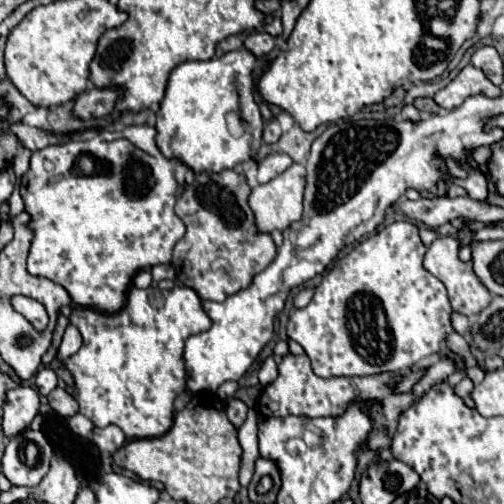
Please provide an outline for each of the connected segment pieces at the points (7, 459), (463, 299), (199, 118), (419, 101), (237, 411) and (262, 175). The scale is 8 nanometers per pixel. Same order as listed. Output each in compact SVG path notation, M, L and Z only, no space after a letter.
M28 428L18 436L10 438L6 444L6 450L2 456L2 472L14 486L36 486L50 470L46 456L42 458L40 454L36 462L26 458L26 446L30 442L36 442L36 438L40 438L40 434L34 434Z
M454 236L436 238L426 250L424 268L446 286L454 312L464 314L464 316L476 316L490 304L492 294L488 292L488 288L484 288L484 284L480 284L480 278L472 272L472 260L462 262L458 258L458 250L460 250L460 240L458 238L454 238Z
M246 48L226 52L206 62L182 62L168 78L160 110L156 114L156 144L170 160L180 160L192 172L220 172L252 158L250 130L234 138L226 128L226 112L236 110L240 120L262 120L252 98L252 70L256 58Z
M416 98L414 106L422 112L422 114L438 114L440 106L432 100L432 98Z
M232 398L232 400L228 402L228 406L226 406L226 412L228 412L228 420L230 420L236 428L240 428L242 422L246 420L246 412L248 412L248 408L246 408L246 404L244 404L242 400Z
M282 152L268 154L260 164L258 164L258 182L264 184L272 178L276 178L280 172L284 172L292 164L290 156L284 156Z

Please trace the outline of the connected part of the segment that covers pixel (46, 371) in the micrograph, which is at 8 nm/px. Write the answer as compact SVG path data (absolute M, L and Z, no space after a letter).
M46 366L46 368L38 370L38 374L36 374L36 386L38 386L40 394L48 396L56 388L56 384L58 384L58 378L56 378L56 374L54 374L52 368Z

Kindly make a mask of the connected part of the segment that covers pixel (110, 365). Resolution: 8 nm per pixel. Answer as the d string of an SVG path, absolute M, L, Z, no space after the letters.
M132 286L128 290L126 308L122 308L120 312L104 314L92 308L76 306L68 320L80 330L84 338L82 348L64 362L78 388L76 400L80 406L80 414L90 418L98 428L116 424L124 430L128 440L162 436L164 432L168 432L174 418L174 398L186 390L186 368L182 358L184 342L188 336L204 332L212 326L208 314L200 306L198 294L192 288L184 286L176 286L172 290L140 290Z

